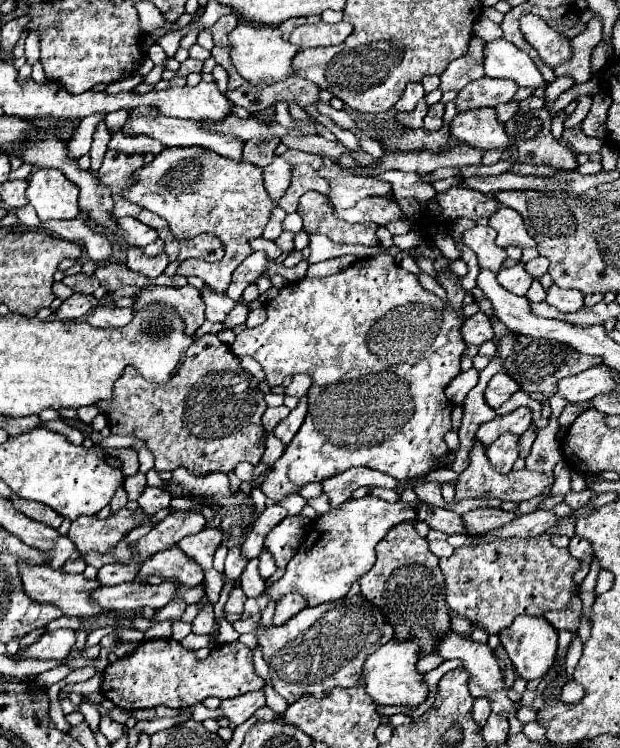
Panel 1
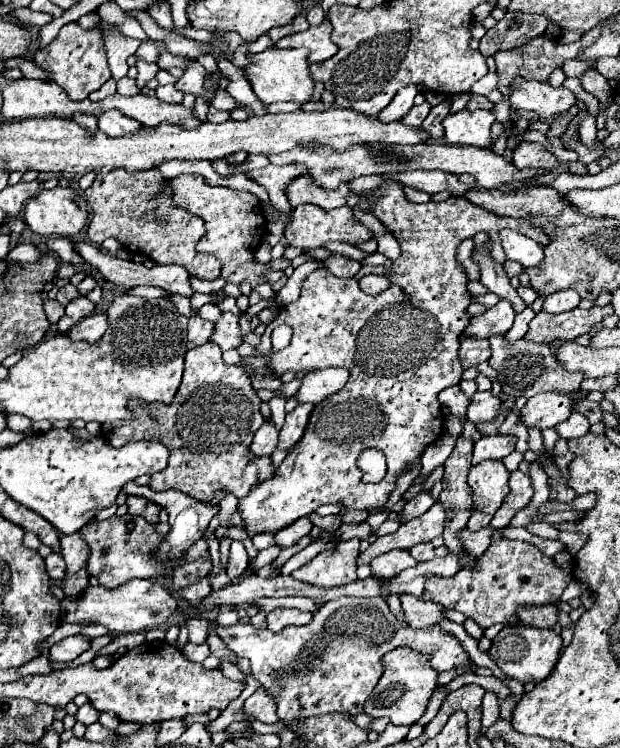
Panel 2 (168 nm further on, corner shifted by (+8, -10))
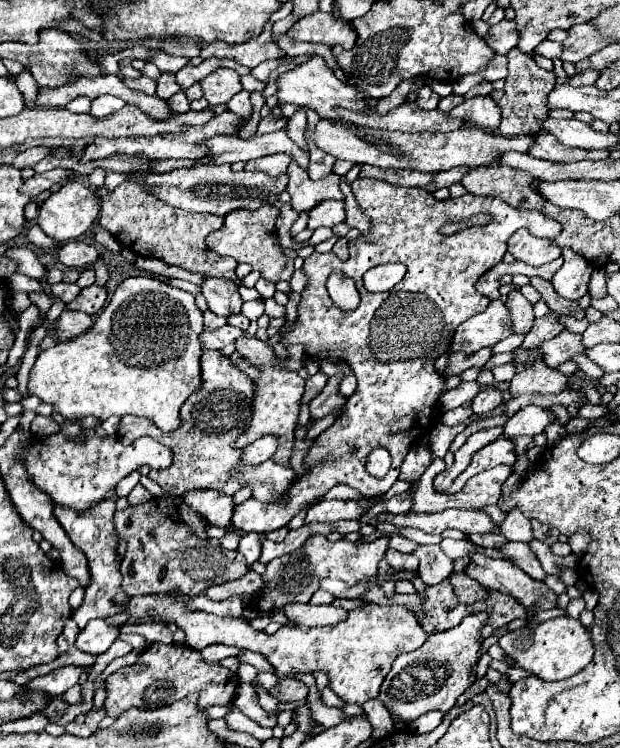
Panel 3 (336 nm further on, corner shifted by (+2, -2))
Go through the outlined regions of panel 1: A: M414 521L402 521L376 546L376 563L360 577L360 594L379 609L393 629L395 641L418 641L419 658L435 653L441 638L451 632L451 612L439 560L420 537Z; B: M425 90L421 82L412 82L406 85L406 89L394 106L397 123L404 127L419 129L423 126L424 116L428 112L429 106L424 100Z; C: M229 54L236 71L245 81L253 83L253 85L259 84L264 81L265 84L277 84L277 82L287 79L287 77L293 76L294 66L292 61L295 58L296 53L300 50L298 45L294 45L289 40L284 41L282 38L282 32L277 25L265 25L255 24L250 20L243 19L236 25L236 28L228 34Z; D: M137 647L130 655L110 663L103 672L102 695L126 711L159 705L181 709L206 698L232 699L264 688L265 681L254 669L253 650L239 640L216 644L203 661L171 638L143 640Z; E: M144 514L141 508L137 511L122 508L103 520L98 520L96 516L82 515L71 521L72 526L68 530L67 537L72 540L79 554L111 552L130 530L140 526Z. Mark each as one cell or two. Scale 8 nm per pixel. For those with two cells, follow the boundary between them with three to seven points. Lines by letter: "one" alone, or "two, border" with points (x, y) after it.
A: one
B: two, border (423, 98), (411, 110), (398, 112)
C: one
D: one
E: one

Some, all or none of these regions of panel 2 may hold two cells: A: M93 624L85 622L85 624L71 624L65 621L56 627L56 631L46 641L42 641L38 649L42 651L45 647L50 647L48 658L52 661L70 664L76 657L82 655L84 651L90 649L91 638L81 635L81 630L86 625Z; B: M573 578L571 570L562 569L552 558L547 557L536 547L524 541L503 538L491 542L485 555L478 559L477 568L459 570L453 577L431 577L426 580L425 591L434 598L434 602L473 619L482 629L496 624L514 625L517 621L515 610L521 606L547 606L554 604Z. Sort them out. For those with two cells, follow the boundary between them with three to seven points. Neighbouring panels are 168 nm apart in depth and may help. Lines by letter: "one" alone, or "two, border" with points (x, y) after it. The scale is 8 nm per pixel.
A: two, border (79, 634), (66, 636), (50, 647)
B: one

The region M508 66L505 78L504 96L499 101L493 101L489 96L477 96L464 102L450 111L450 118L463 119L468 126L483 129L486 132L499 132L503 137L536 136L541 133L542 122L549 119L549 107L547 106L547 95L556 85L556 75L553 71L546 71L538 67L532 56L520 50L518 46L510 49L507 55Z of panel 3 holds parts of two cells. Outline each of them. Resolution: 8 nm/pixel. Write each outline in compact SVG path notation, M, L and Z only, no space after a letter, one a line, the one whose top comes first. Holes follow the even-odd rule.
M518 46L510 49L507 55L508 66L505 78L504 96L497 101L501 110L499 134L503 137L536 136L541 133L542 122L549 119L547 95L556 85L556 75L538 67L532 56Z
M477 96L454 107L450 118L463 119L468 126L497 132L501 123L501 110L496 101L489 96Z

